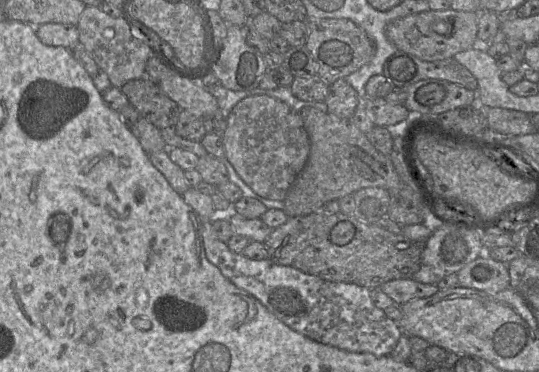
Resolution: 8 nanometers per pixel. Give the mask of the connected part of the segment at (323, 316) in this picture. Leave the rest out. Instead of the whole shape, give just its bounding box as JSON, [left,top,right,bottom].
[201,220,403,356]

